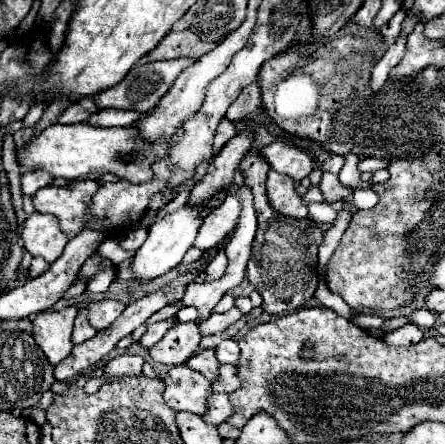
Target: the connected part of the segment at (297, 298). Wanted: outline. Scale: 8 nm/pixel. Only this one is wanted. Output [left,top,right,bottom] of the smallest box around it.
[240,150,324,316]

